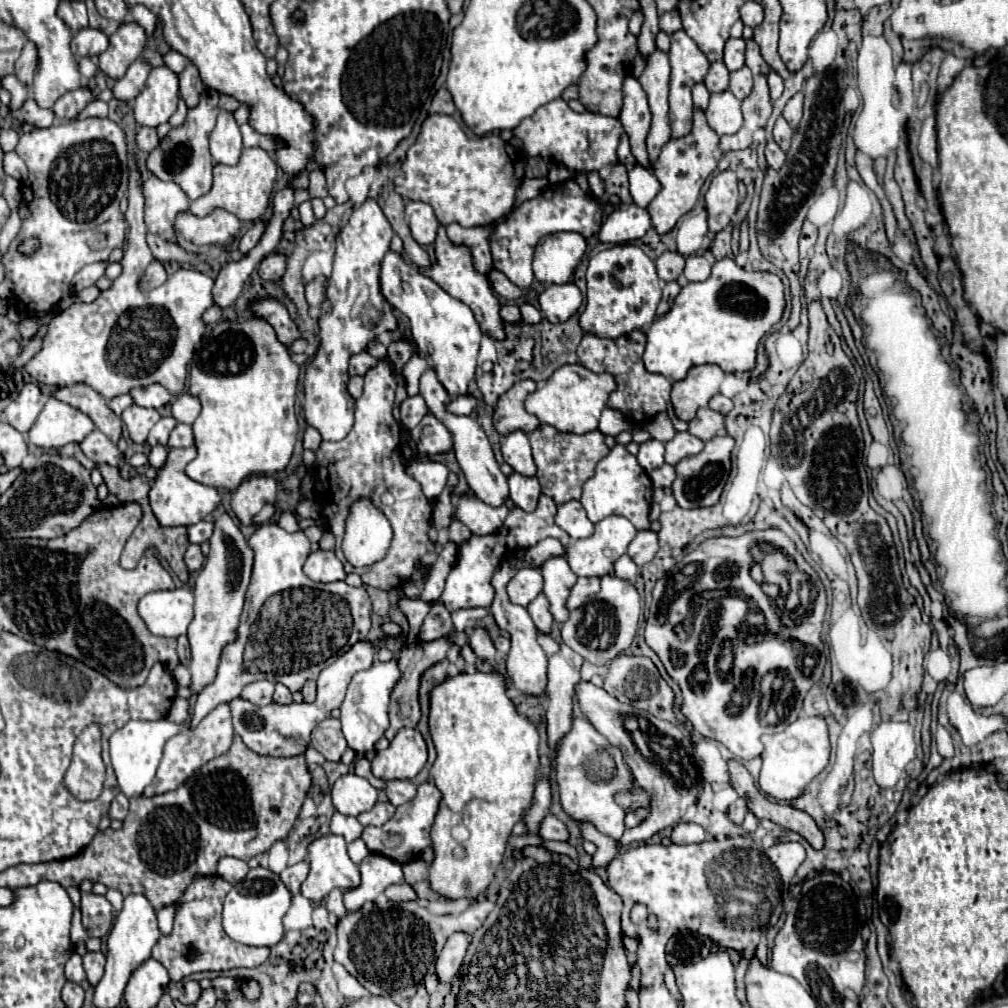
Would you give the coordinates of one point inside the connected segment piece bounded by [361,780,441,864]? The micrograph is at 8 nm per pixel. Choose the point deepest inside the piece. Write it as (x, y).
(402, 839)

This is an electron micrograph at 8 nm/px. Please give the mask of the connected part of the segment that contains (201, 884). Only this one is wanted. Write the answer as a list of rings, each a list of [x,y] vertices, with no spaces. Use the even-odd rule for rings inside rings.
[[[195,876],[195,880],[187,886],[183,896],[177,900],[177,912],[173,920],[173,932],[169,936],[161,936],[153,948],[153,958],[159,960],[167,972],[171,982],[179,982],[185,976],[201,970],[231,970],[231,968],[255,968],[269,958],[269,948],[255,948],[233,942],[223,926],[221,926],[221,910],[223,900],[231,884],[221,876]]]

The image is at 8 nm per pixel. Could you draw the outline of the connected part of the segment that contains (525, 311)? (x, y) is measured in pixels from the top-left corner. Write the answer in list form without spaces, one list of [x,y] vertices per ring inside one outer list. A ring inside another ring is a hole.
[[[523,304],[521,306],[521,320],[525,324],[537,324],[537,322],[541,322],[541,314],[539,314],[539,310],[535,306]]]

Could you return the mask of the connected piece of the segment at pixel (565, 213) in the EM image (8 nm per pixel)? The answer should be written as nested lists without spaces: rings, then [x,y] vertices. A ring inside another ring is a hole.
[[[575,180],[553,184],[547,190],[543,190],[539,196],[519,204],[507,216],[505,222],[493,226],[493,234],[489,238],[491,254],[493,254],[493,268],[503,272],[515,286],[529,288],[529,284],[533,282],[531,258],[541,236],[561,232],[561,230],[573,230],[589,238],[601,228],[601,218],[603,218],[601,204],[595,200],[589,200]]]

